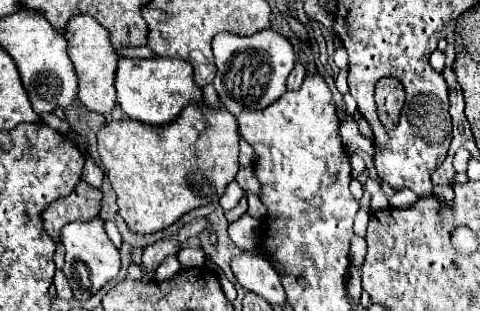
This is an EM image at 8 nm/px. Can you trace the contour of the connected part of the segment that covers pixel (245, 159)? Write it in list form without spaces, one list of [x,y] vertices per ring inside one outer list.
[[[240,139],[240,167],[252,167],[254,149],[246,139]]]

